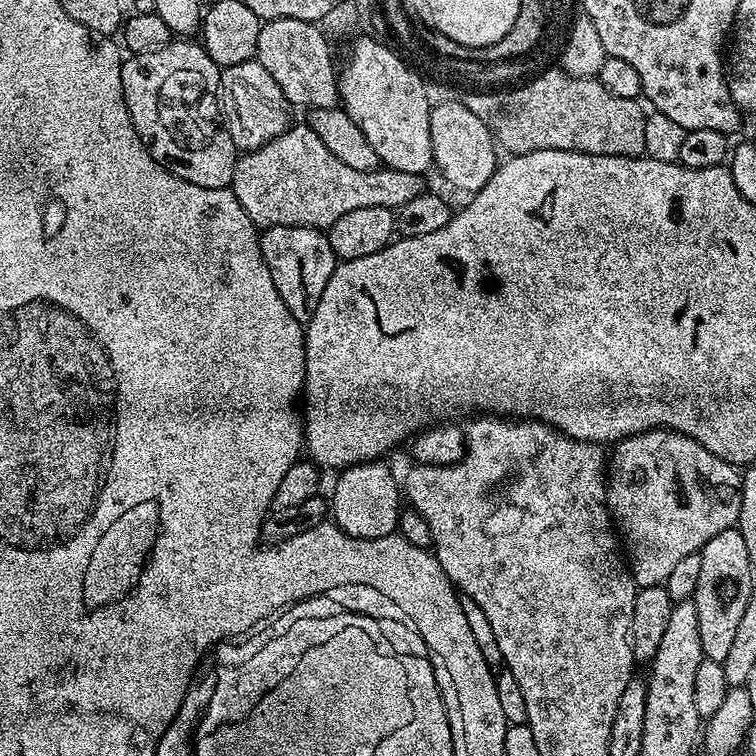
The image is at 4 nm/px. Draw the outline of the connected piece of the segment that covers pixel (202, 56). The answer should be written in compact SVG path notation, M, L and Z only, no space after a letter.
M180 38L167 44L165 48L129 55L120 65L124 101L134 122L134 130L138 130L148 153L160 165L171 170L178 178L194 182L194 186L227 188L232 183L238 149L234 146L230 134L224 129L220 102L216 98L222 69L212 61L210 54L206 54L206 50L199 43L188 43L192 42Z

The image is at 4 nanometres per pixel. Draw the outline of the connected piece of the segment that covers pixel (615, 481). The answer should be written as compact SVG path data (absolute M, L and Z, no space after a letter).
M652 428L649 432L627 436L611 449L606 464L608 510L626 549L626 560L637 589L663 585L670 570L674 570L674 565L686 558L686 554L699 552L714 534L739 525L741 477L728 476L728 472L730 466L718 458L718 454L710 454L702 442L694 442L694 438L671 428Z

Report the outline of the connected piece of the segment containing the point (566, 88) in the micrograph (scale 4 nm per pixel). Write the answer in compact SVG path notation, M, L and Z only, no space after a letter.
M553 73L523 90L516 86L507 90L472 90L462 102L470 114L482 118L486 127L492 124L497 145L513 156L534 150L570 150L595 156L644 155L645 109L640 109L636 100L610 94L599 78L576 81Z

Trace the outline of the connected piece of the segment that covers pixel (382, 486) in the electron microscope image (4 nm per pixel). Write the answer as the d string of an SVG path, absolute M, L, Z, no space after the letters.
M371 463L366 464L353 464L351 468L345 468L339 473L340 476L336 480L336 485L332 488L332 496L330 495L330 516L334 521L337 528L340 528L346 533L350 538L358 538L359 540L377 540L378 538L386 538L387 536L393 535L399 529L400 526L400 514L402 511L402 505L400 505L400 500L402 504L402 488L398 483L398 476L391 472L388 468L376 468L380 466L373 466Z

